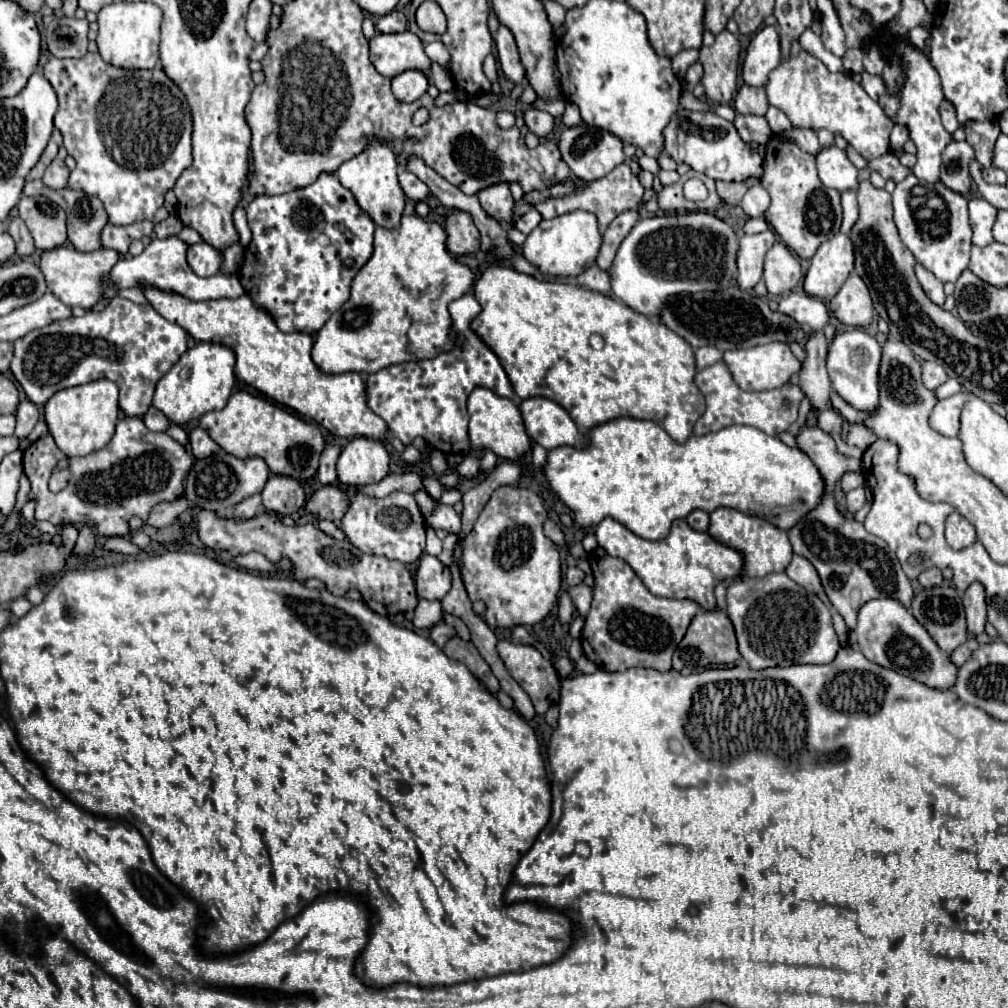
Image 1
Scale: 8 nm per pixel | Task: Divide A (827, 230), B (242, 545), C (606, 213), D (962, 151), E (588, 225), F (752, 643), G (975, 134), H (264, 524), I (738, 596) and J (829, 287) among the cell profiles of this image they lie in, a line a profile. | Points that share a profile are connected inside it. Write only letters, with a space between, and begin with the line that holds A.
A
B H
C
D
E
F I
G
J

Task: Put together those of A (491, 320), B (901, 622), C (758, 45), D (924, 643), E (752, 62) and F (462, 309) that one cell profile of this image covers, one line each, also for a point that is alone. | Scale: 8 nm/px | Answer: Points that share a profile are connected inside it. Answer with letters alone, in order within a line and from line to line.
A
B D
C E
F

